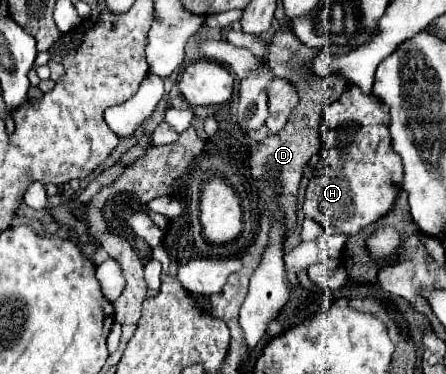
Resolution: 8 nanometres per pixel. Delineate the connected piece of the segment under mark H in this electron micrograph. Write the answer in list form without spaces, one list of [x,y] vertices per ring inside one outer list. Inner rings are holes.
[[[349,85],[345,93],[325,109],[319,123],[319,135],[321,135],[319,163],[315,165],[305,191],[305,205],[303,205],[305,217],[323,223],[323,227],[337,227],[345,235],[357,235],[363,227],[375,223],[391,209],[401,189],[403,167],[399,155],[391,145],[387,123],[389,123],[387,105],[379,103],[375,95],[365,95],[357,85]]]

